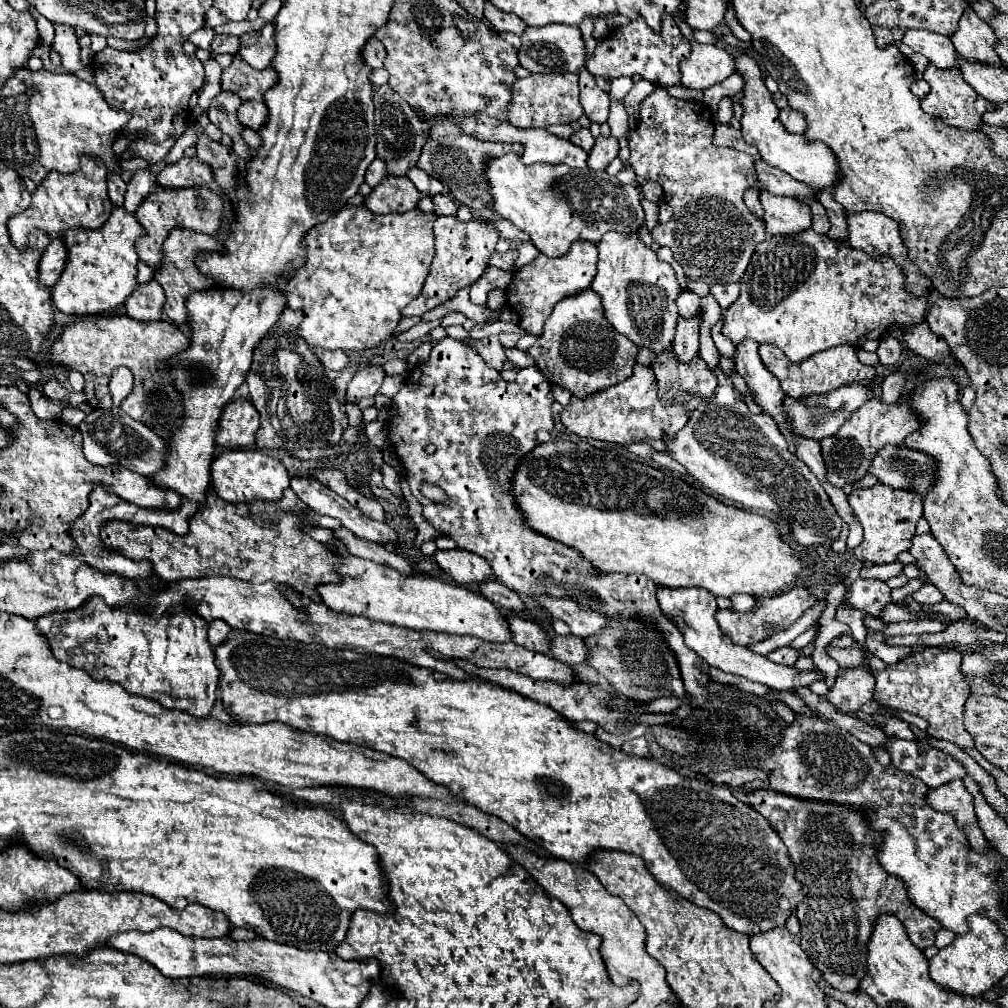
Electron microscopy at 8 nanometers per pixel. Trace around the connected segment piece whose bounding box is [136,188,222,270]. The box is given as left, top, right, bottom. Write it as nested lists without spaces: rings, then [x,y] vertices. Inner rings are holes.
[[[158,188],[156,194],[150,194],[142,208],[136,212],[138,222],[144,226],[146,236],[140,238],[136,244],[138,258],[156,270],[162,264],[162,244],[174,228],[186,228],[202,234],[214,236],[222,224],[222,198],[208,188],[186,188],[186,190],[162,190]]]

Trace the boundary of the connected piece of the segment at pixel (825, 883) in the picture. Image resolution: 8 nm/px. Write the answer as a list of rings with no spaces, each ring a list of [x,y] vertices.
[[[742,790],[732,792],[748,806],[754,806],[754,810],[758,810],[770,822],[770,826],[788,846],[790,858],[798,868],[796,878],[802,882],[804,888],[802,904],[796,910],[796,918],[800,922],[800,946],[808,954],[812,966],[820,970],[822,978],[830,986],[842,992],[856,992],[860,988],[860,982],[866,976],[868,942],[874,930],[874,922],[882,914],[896,916],[906,926],[906,934],[916,948],[924,950],[928,946],[934,946],[936,932],[940,930],[938,922],[934,922],[928,914],[922,914],[922,910],[910,904],[900,878],[886,874],[886,870],[878,866],[874,844],[878,844],[878,838],[882,838],[882,834],[870,830],[866,826],[866,818],[862,818],[858,810],[850,810],[850,806],[830,806],[830,802],[798,802],[794,798],[786,798],[784,794],[764,790],[752,794],[746,794]]]

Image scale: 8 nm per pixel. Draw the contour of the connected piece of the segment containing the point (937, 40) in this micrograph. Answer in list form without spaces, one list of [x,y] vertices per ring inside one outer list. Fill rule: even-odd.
[[[908,30],[908,34],[902,38],[902,42],[908,44],[914,52],[924,54],[940,70],[960,68],[958,52],[948,36],[926,32],[926,30]]]

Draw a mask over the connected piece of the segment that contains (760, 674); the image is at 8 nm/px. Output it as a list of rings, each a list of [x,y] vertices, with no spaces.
[[[658,588],[658,602],[660,602],[660,608],[668,616],[676,618],[678,630],[682,632],[686,646],[692,648],[700,658],[704,658],[714,668],[720,668],[720,670],[736,674],[736,676],[744,676],[752,682],[760,682],[760,684],[764,684],[768,688],[776,688],[776,690],[808,688],[816,680],[826,680],[826,674],[820,670],[798,670],[794,666],[776,664],[776,662],[770,662],[766,656],[754,654],[752,650],[744,648],[744,646],[734,646],[730,642],[730,638],[722,636],[722,632],[718,630],[718,622],[714,620],[714,610],[718,606],[716,606],[714,594],[710,594],[708,590],[702,590],[702,588],[676,588],[676,590]]]

